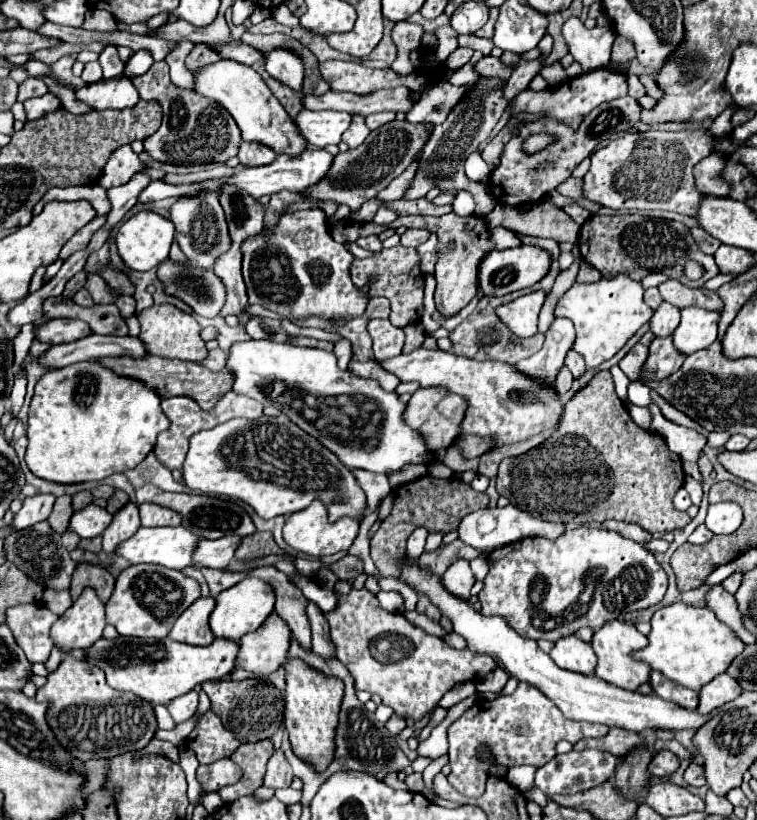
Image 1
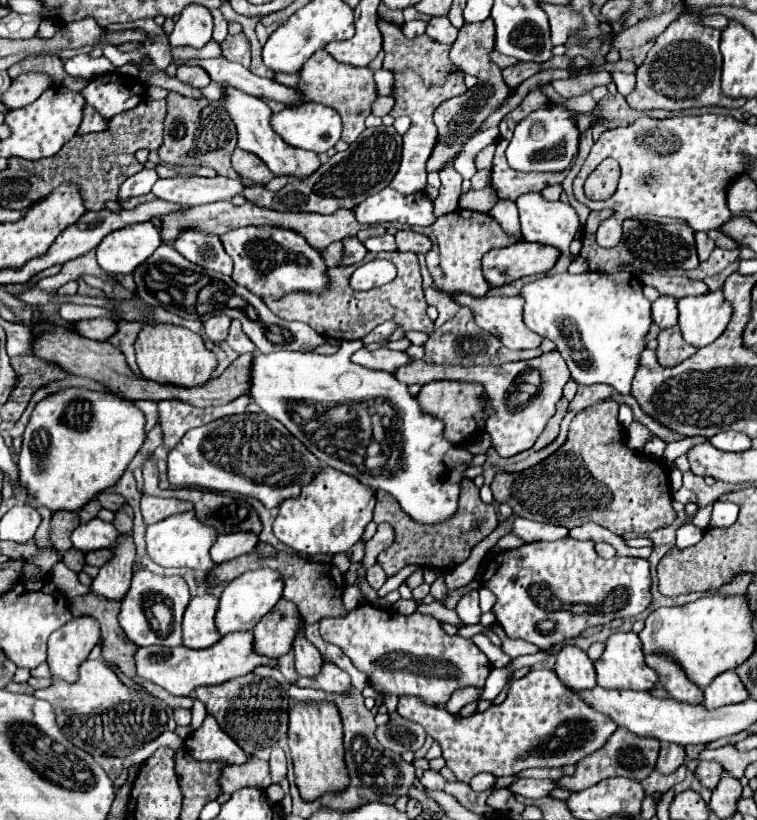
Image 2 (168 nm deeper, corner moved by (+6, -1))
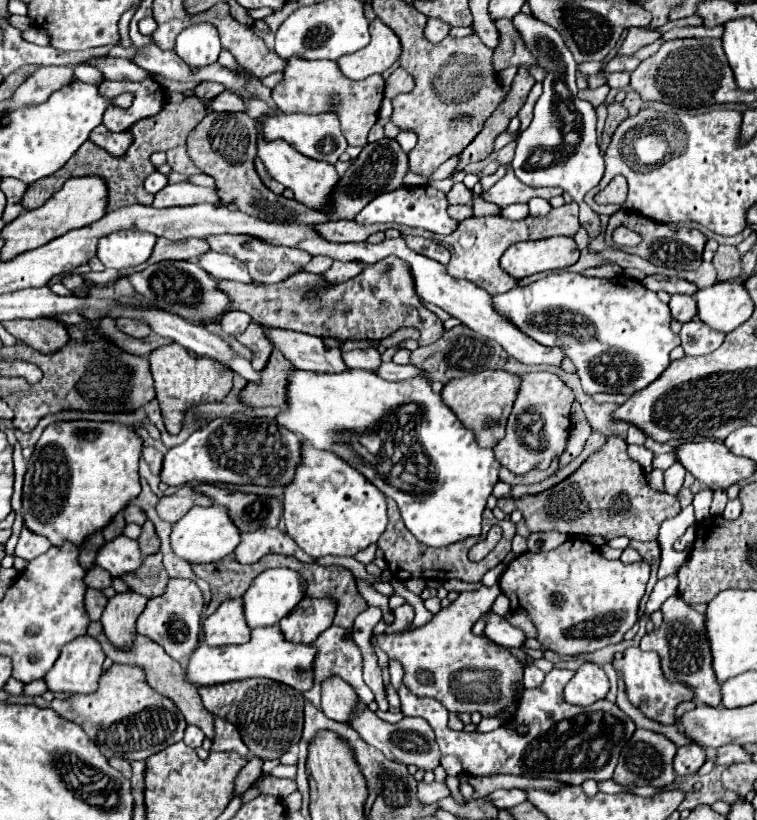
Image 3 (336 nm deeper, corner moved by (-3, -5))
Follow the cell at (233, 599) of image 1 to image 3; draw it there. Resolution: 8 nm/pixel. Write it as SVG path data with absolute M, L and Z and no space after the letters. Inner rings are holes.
M276 568L276 570L264 570L260 576L256 576L248 588L248 592L242 596L244 602L244 618L250 628L262 628L262 626L274 626L278 624L292 608L304 598L306 584L300 580L300 576L290 568Z

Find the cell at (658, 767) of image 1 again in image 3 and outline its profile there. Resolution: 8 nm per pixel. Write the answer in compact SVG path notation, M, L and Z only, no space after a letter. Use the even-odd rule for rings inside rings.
M686 744L680 746L674 756L674 772L678 776L694 774L700 770L700 766L706 762L706 752L698 744Z

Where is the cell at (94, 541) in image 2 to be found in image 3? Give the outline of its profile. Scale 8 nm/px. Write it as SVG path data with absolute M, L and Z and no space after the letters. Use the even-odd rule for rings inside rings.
M116 536L98 548L96 564L108 570L112 576L122 576L124 572L134 572L142 564L142 554L136 540Z

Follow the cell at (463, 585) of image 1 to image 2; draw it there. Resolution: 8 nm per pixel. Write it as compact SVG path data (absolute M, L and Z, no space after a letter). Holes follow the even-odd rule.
M475 590L459 600L457 614L459 614L459 618L465 624L479 624L479 620L481 620L481 608L479 608L479 596L477 596Z

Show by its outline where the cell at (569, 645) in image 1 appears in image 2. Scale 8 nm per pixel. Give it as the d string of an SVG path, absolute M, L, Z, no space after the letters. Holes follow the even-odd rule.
M567 646L557 654L555 672L559 680L563 680L563 684L573 692L591 690L597 686L593 662L577 646Z

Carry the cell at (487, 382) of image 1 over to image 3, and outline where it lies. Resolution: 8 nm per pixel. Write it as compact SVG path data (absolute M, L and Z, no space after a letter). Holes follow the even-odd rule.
M362 348L362 350L350 350L342 352L342 358L348 368L366 368L366 370L378 370L382 364L380 352L376 348Z

